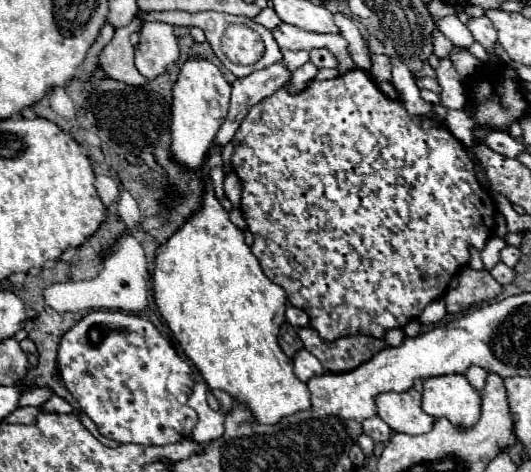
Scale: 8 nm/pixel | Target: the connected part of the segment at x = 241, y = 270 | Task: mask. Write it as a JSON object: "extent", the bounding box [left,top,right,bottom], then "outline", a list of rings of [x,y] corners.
{"extent":[154,190,310,424],"outline":[[[206,190],[202,208],[156,250],[154,262],[154,300],[174,338],[204,376],[208,390],[228,392],[252,414],[254,422],[262,424],[278,424],[290,414],[310,410],[308,386],[296,378],[292,358],[288,358],[278,344],[278,330],[286,320],[286,292],[262,274],[258,260],[244,242],[244,234],[230,222],[214,190]]]}

